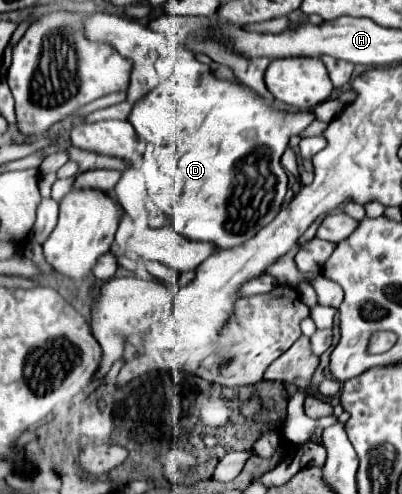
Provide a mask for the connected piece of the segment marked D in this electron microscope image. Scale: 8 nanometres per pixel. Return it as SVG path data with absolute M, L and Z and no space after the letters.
M177 46L175 74L139 100L127 116L137 136L155 148L159 168L175 182L175 204L159 208L169 214L181 236L207 240L221 248L247 242L275 218L287 194L287 172L281 166L281 156L289 138L303 132L313 120L315 116L307 112L283 112L267 106L263 98L243 82L217 78L209 66L197 62L185 46Z

